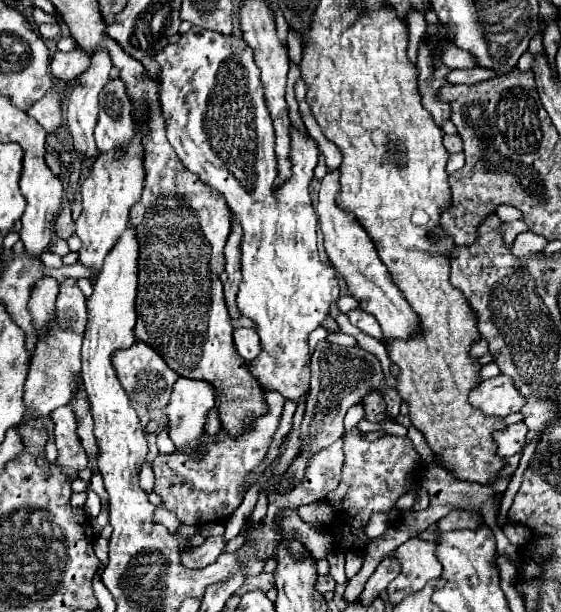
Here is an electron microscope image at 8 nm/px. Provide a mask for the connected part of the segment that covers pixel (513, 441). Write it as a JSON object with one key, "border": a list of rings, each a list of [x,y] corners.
{"border":[[[516,423],[516,425],[508,425],[506,429],[502,431],[496,431],[492,437],[494,437],[494,443],[496,443],[496,455],[498,457],[510,457],[510,455],[516,455],[522,451],[522,445],[524,445],[524,439],[526,439],[526,425],[522,423]]]}

